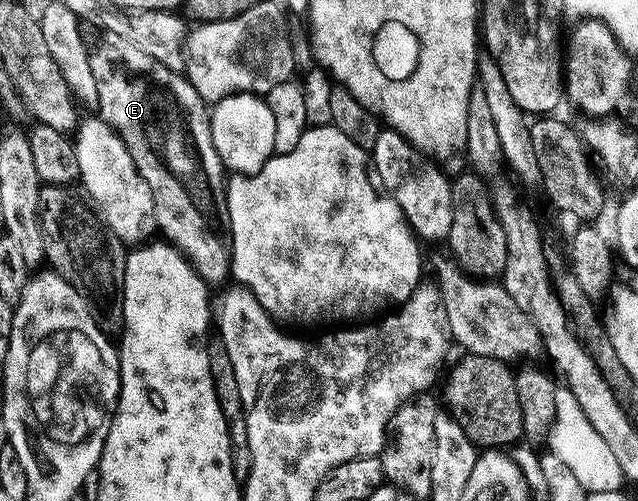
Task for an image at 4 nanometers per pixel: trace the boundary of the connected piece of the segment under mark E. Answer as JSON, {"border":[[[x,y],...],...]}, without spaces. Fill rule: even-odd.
{"border":[[[104,29],[101,34],[93,37],[89,42],[87,52],[89,58],[89,69],[93,72],[93,80],[97,80],[97,114],[103,121],[108,122],[115,133],[119,135],[125,148],[129,152],[129,156],[133,158],[133,164],[141,180],[149,188],[149,192],[153,196],[153,204],[155,205],[155,224],[161,231],[162,237],[166,239],[170,245],[178,248],[179,251],[190,262],[191,267],[199,273],[199,277],[208,284],[214,282],[228,281],[231,272],[231,251],[229,249],[229,238],[225,231],[227,225],[227,187],[225,185],[225,167],[223,161],[217,156],[217,148],[213,148],[213,136],[211,135],[211,116],[208,107],[205,105],[202,96],[197,92],[197,88],[193,88],[191,81],[188,81],[182,73],[175,73],[165,64],[161,64],[156,60],[155,56],[144,50],[144,47],[137,44],[131,44],[122,34],[114,34],[113,31]]]}

